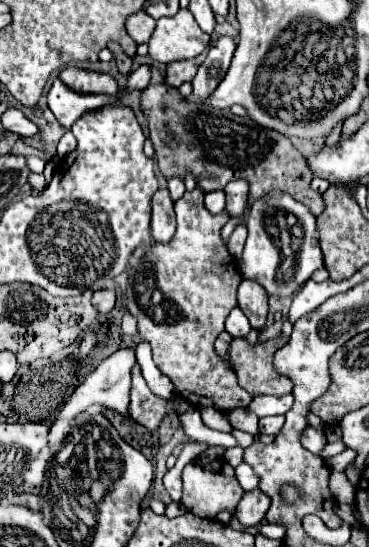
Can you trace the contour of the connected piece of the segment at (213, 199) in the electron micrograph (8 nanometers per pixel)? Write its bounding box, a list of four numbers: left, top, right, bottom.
[204,191,226,214]

